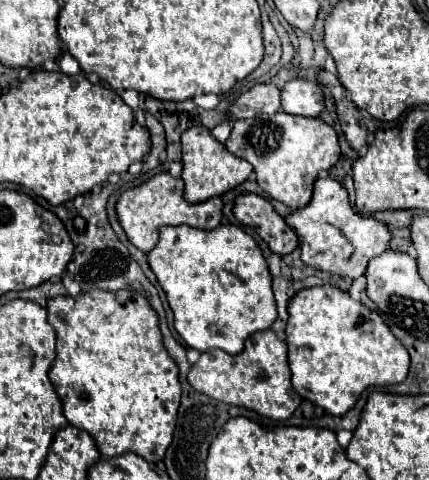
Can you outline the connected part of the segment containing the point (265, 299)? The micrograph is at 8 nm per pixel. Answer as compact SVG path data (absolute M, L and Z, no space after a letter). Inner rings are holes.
M226 224L214 230L198 230L192 226L162 226L158 242L148 252L148 264L166 292L166 300L174 312L174 328L190 348L200 352L220 348L228 354L244 350L244 340L256 330L268 330L276 320L276 302L272 296L272 276L268 264L250 234L240 226Z

